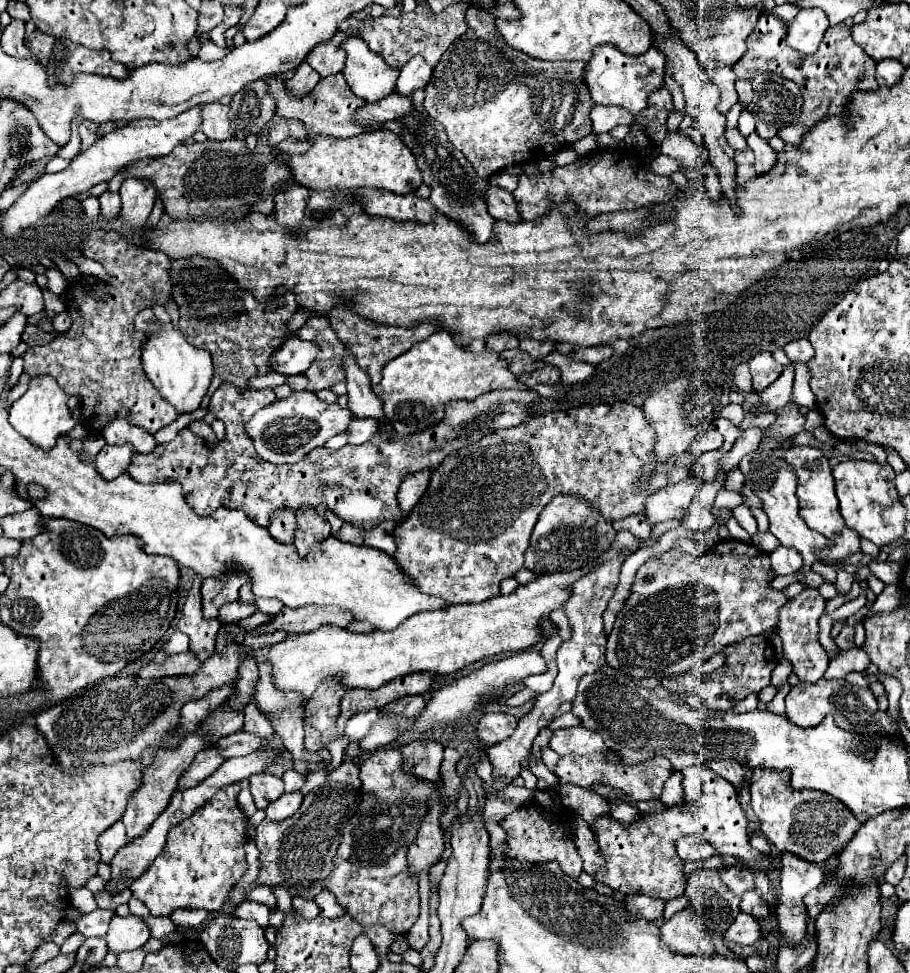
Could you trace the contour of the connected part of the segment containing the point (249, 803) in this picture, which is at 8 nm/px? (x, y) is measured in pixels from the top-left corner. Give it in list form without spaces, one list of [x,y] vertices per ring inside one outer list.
[[[243,789],[243,791],[241,791],[241,795],[239,795],[239,805],[241,805],[241,811],[243,811],[247,817],[251,817],[251,815],[257,811],[255,801],[253,801],[249,789]]]

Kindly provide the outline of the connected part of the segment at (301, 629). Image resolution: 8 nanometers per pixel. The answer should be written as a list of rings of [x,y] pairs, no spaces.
[[[305,605],[305,607],[283,607],[281,613],[275,615],[273,623],[267,623],[253,631],[255,635],[265,635],[273,631],[285,631],[289,635],[301,635],[301,633],[311,633],[319,629],[321,625],[337,625],[337,627],[347,627],[353,623],[353,615],[335,607],[317,607],[317,605]]]

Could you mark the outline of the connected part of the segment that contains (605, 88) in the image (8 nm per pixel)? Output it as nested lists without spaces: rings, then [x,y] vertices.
[[[599,45],[593,49],[593,57],[585,65],[585,85],[589,87],[591,101],[595,105],[619,105],[637,115],[647,107],[647,95],[651,89],[663,87],[665,79],[665,55],[651,47],[645,55],[625,55],[613,45]]]

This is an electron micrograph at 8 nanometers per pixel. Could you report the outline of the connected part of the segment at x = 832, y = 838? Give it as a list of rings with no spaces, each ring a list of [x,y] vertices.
[[[767,767],[753,769],[749,791],[751,791],[751,807],[757,815],[757,819],[761,823],[761,831],[765,833],[769,843],[779,853],[781,851],[791,851],[805,861],[819,863],[821,867],[825,867],[825,861],[829,857],[833,857],[837,851],[841,851],[853,839],[857,827],[861,825],[861,823],[857,823],[857,819],[853,819],[853,815],[849,815],[849,811],[845,811],[845,805],[841,801],[833,799],[831,795],[821,793],[821,791],[809,791],[809,789],[793,791],[787,771],[775,771],[775,769],[767,769]]]

